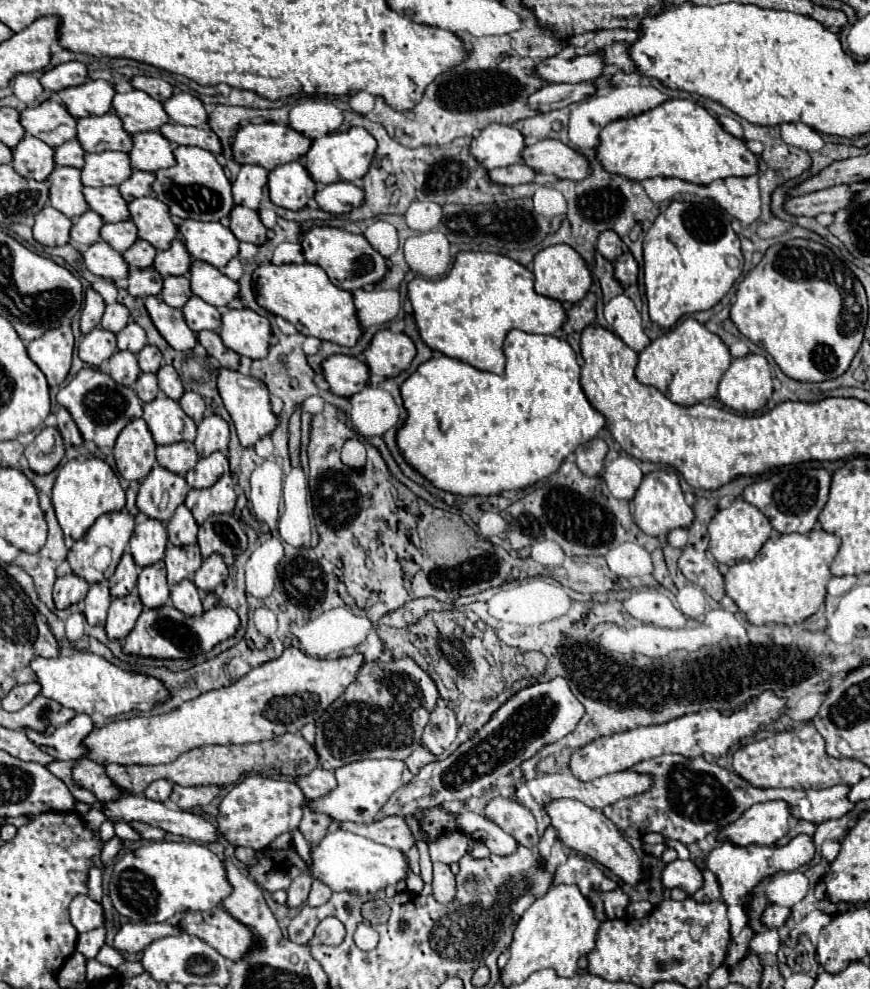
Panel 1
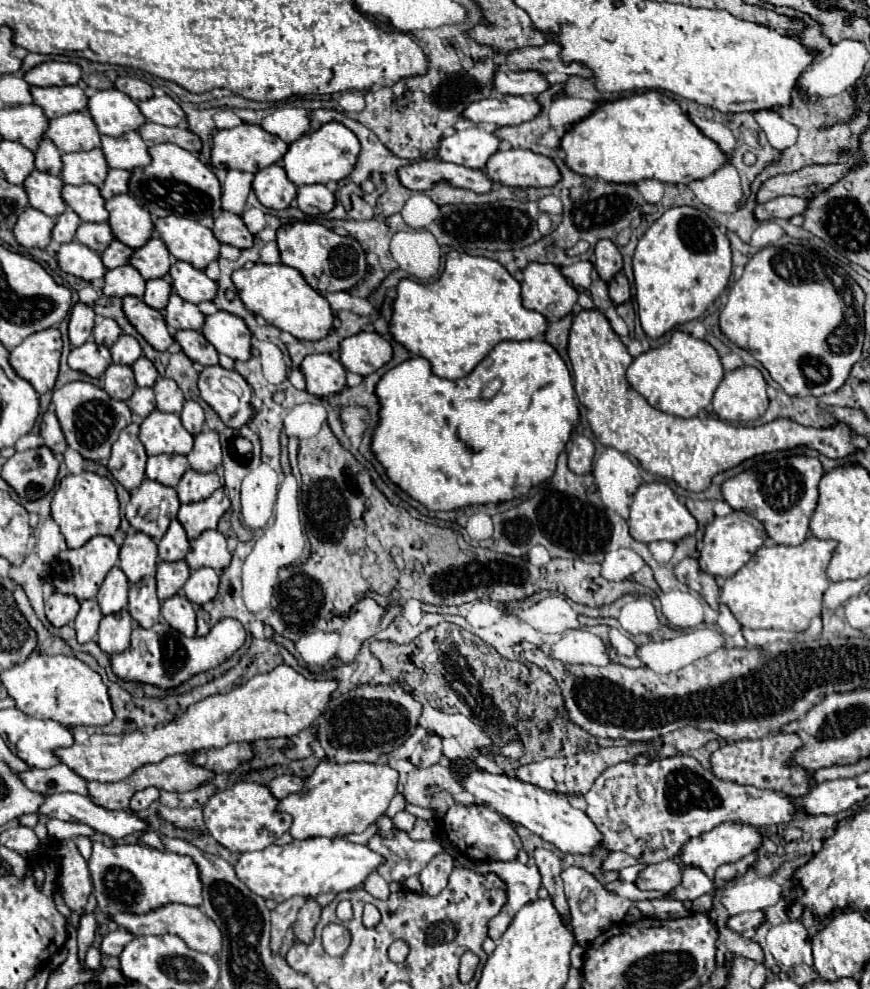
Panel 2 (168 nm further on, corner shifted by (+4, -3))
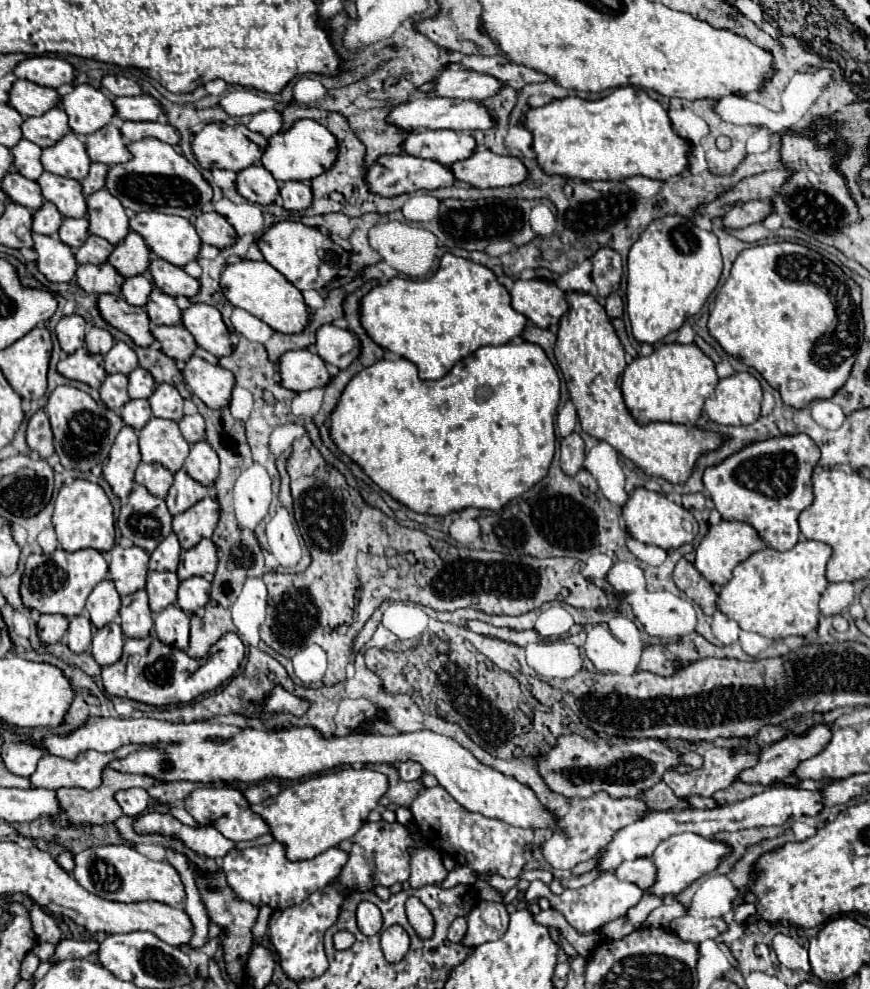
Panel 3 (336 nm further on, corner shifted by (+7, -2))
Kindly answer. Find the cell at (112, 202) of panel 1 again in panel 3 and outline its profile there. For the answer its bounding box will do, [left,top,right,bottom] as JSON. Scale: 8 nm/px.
[38,173,88,219]

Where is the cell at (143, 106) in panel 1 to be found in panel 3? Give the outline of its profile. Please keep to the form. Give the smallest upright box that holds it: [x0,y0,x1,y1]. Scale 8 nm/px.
[60,85,116,135]

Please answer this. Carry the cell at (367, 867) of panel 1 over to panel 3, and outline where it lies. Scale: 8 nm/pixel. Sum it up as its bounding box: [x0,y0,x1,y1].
[222,841,348,909]

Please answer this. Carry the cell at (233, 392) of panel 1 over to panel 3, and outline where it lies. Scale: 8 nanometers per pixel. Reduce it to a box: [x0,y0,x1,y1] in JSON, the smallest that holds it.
[182,357,236,409]

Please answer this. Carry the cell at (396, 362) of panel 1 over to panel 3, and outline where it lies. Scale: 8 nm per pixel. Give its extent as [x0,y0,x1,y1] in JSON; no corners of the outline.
[318,325,362,369]

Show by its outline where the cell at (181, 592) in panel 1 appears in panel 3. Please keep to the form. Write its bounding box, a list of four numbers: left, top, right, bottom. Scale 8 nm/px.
[154,605,190,649]

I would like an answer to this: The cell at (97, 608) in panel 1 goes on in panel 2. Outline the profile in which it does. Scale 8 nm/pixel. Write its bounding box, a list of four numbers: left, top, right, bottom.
[73,600,101,644]

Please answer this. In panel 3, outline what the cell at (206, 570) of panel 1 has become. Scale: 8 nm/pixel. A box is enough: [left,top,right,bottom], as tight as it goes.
[176,577,210,611]

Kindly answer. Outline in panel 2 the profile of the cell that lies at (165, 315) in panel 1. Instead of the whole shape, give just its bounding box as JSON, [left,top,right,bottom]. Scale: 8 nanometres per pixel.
[123,296,173,350]

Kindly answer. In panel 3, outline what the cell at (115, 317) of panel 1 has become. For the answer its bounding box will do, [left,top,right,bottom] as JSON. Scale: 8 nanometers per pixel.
[86,325,114,355]

